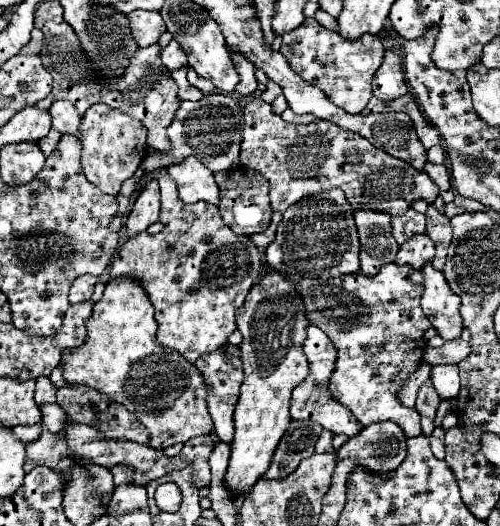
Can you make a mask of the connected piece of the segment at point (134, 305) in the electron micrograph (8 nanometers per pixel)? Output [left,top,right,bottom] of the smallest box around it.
[60,278,214,450]

